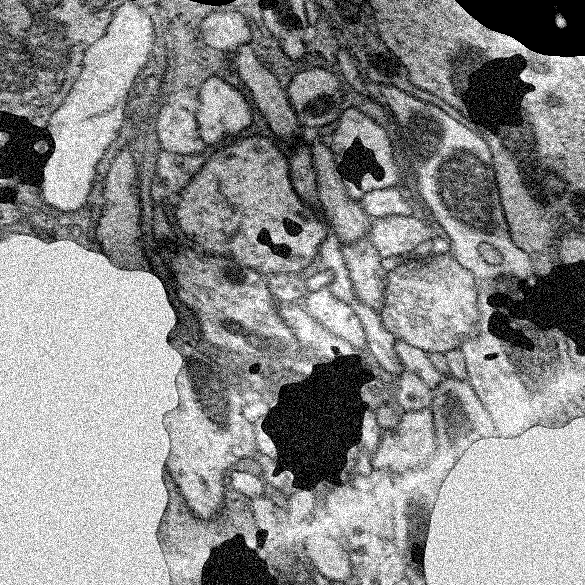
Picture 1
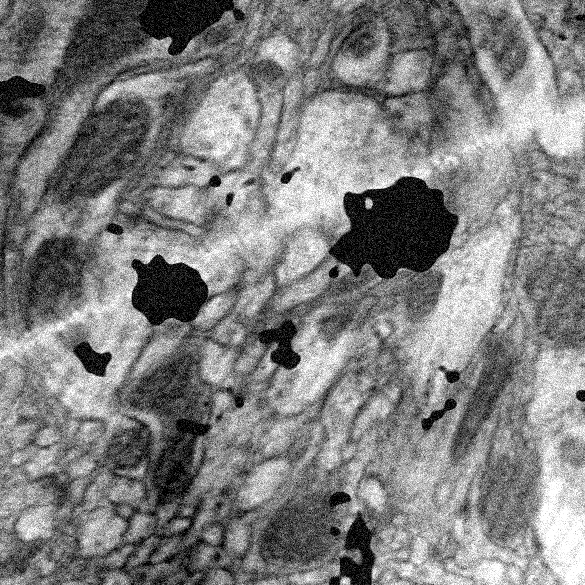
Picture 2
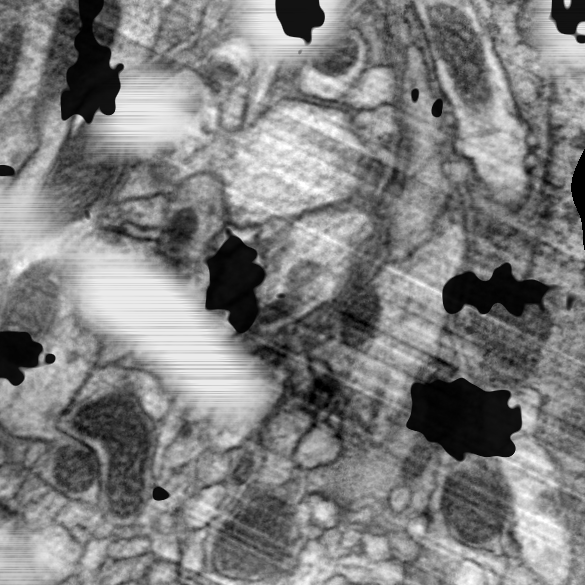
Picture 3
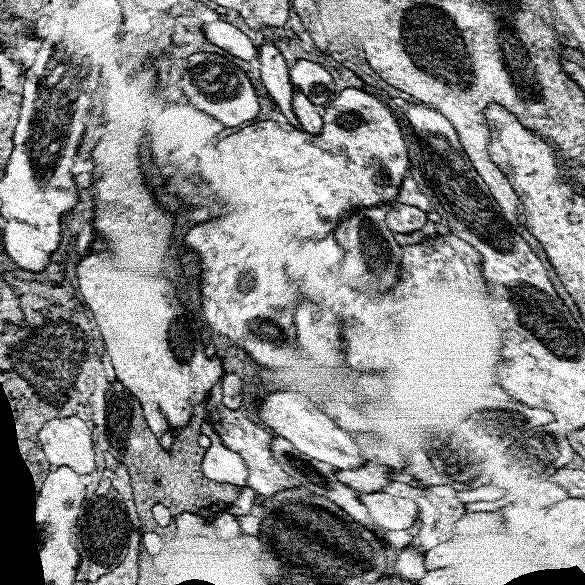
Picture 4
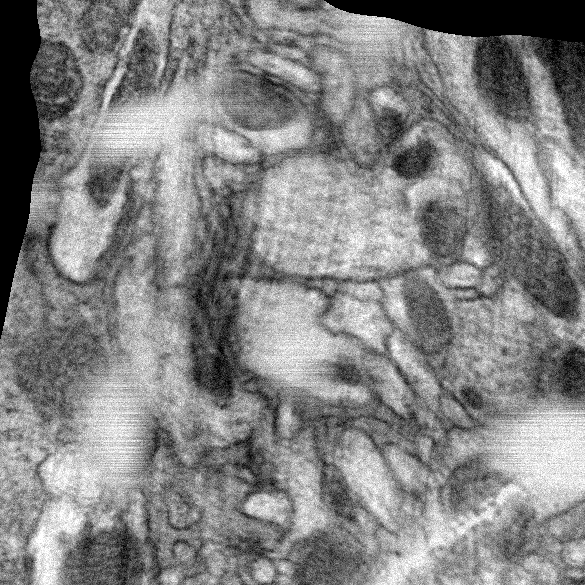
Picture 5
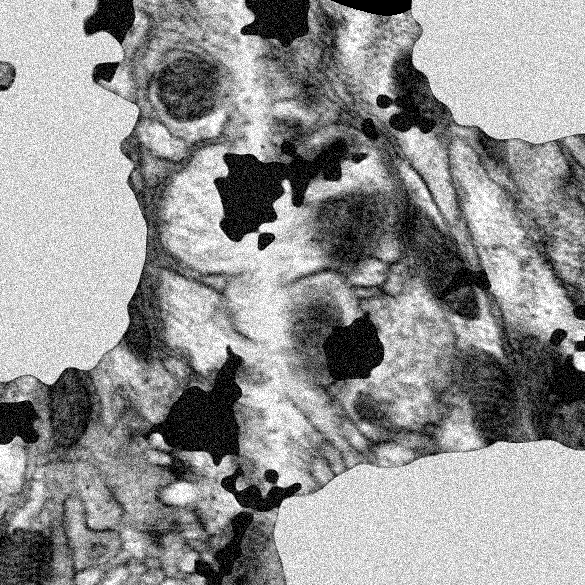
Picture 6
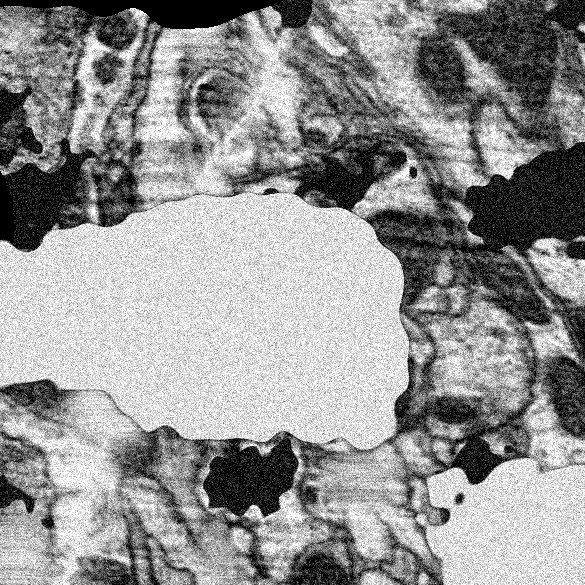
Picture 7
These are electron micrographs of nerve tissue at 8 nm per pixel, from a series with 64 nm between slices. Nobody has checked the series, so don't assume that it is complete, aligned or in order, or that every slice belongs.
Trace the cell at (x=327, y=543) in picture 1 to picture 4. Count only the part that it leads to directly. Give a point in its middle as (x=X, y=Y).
(x=394, y=514)

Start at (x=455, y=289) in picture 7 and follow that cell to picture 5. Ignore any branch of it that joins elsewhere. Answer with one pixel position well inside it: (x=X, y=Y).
(x=486, y=287)

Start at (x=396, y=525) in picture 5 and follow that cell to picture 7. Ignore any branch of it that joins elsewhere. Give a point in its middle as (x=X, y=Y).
(x=371, y=539)

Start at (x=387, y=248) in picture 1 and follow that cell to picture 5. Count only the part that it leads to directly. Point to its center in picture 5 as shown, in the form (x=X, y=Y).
(x=462, y=275)

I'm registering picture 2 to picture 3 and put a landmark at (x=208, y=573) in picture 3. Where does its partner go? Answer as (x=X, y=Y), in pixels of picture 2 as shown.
(x=252, y=560)

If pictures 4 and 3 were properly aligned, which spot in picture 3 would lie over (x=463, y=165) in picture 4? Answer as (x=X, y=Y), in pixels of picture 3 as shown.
(x=69, y=152)

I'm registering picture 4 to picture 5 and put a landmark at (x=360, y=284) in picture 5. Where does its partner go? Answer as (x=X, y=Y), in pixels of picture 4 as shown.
(x=321, y=241)

